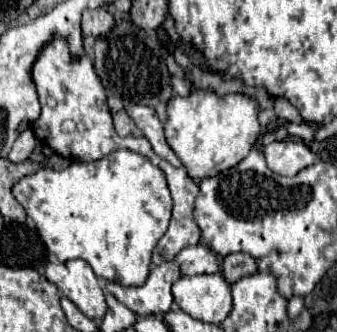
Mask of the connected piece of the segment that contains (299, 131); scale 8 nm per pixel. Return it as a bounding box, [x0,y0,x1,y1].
[286,123,316,141]

